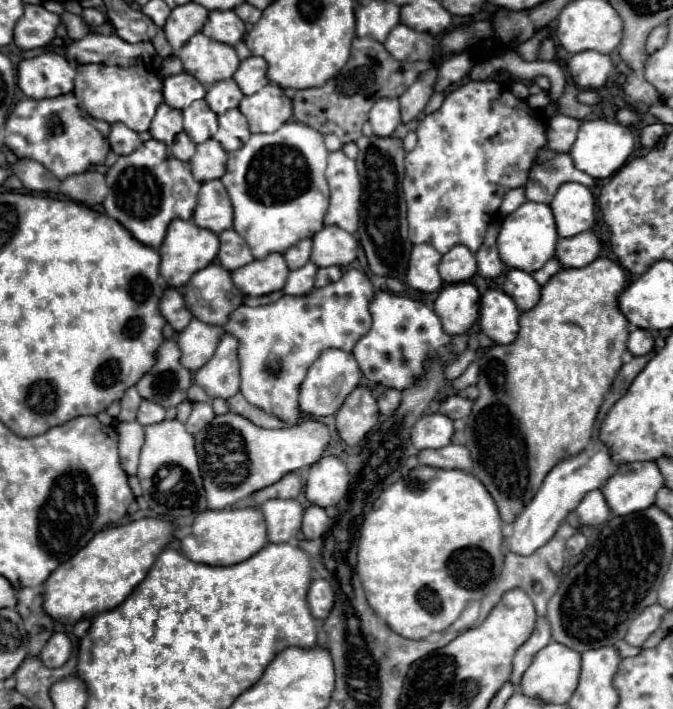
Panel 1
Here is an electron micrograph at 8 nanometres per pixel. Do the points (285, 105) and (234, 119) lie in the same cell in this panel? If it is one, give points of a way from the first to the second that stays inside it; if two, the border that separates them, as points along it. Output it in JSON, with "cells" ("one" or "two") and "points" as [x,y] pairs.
{"cells":"two","points":[[238,108],[240,109],[240,112],[242,112],[242,114],[244,114],[244,116],[247,118],[251,133]]}

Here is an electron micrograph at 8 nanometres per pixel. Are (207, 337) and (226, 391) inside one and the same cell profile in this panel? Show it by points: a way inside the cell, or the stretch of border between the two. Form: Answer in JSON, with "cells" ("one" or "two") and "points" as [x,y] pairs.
{"cells":"two","points":[[193,373],[210,361],[225,332]]}

